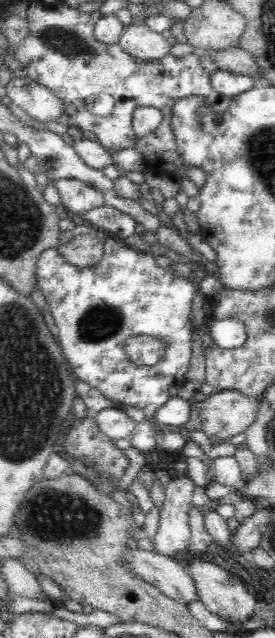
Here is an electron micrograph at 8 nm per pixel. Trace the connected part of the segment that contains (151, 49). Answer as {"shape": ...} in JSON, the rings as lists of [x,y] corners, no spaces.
{"shape":[[[134,25],[126,27],[120,46],[127,55],[131,55],[137,62],[160,61],[162,57],[171,54],[171,46],[168,40],[161,34],[150,31],[146,25]]]}

